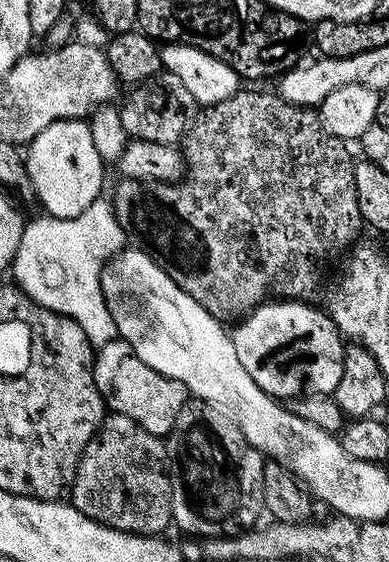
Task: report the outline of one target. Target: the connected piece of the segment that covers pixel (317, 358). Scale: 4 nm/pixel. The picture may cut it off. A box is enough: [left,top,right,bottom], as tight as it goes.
[232,300,343,400]

